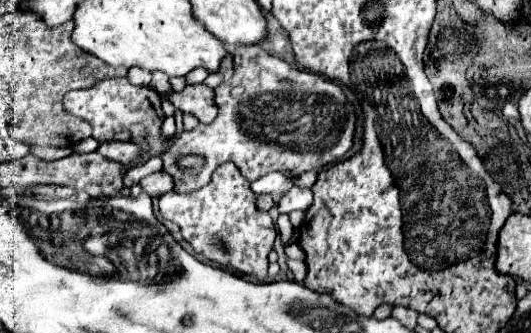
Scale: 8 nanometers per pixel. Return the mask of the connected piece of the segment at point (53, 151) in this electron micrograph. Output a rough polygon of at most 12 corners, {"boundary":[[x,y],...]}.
{"boundary":[[33,147],[33,155],[55,161],[67,157],[71,147]]}

